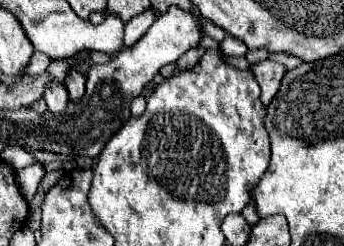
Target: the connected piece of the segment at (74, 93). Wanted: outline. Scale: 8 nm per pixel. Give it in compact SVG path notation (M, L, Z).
M81 73L69 75L69 79L65 79L65 87L69 91L69 99L73 103L79 103L81 97L85 95L85 77Z

